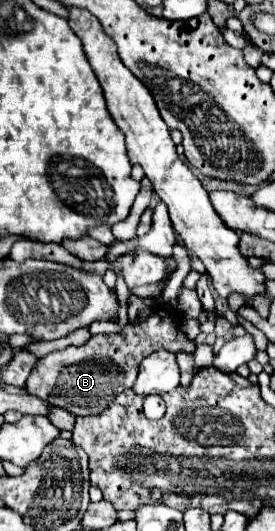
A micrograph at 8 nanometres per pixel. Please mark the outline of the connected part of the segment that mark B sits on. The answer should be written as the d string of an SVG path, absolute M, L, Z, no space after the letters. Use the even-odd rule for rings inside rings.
M150 315L142 323L128 323L120 333L106 333L90 337L80 347L66 347L52 351L38 361L34 371L28 377L28 393L40 399L48 399L52 405L70 411L72 415L98 415L104 411L104 403L120 395L124 389L130 389L136 381L140 361L154 353L156 349L166 349L174 353L194 353L196 343L186 337L184 331L178 331L176 315Z

